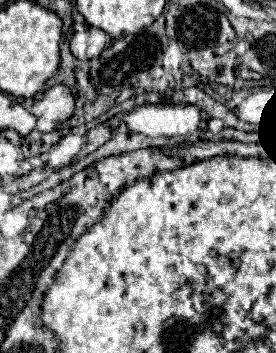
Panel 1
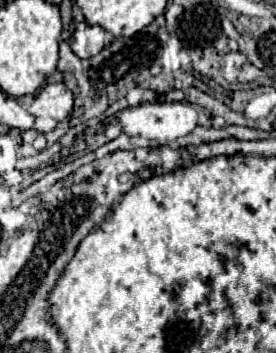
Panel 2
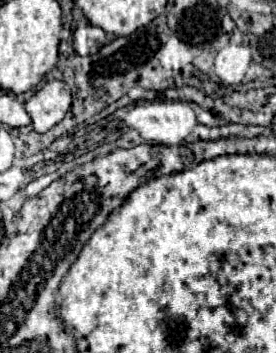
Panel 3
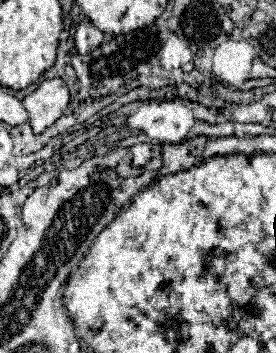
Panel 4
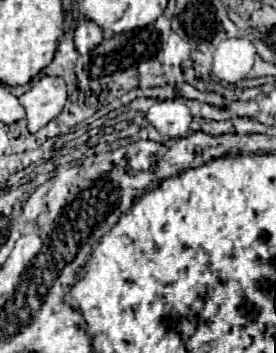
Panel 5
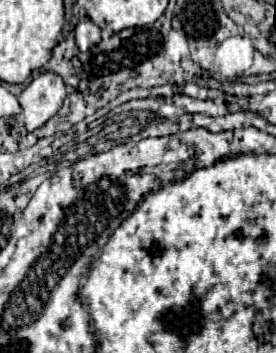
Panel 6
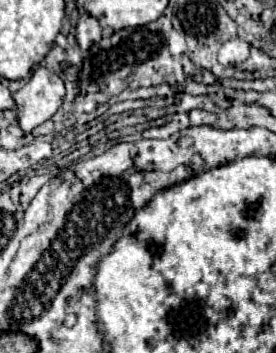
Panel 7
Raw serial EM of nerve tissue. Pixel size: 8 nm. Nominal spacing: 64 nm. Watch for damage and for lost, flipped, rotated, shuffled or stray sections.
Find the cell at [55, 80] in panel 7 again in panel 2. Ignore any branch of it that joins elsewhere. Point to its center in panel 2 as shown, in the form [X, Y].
[54, 104]

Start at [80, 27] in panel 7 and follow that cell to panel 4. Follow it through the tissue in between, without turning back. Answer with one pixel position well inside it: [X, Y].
[88, 38]

